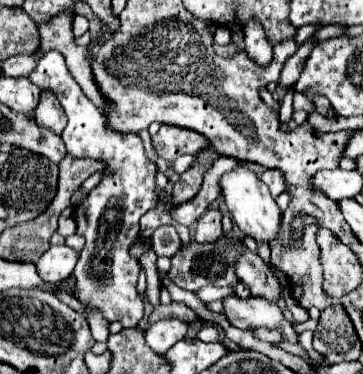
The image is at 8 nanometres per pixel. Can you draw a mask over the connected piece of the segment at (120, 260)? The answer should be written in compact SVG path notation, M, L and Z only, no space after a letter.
M58 50L48 52L32 70L30 78L36 86L50 88L58 96L68 116L68 126L62 130L62 140L68 154L74 158L92 158L106 164L100 184L90 190L86 200L78 206L78 210L74 210L78 232L86 238L86 246L80 252L80 260L74 268L80 300L100 308L110 322L118 320L124 328L138 326L144 314L144 302L136 292L140 264L128 254L128 248L138 238L138 220L158 204L158 192L154 184L156 164L144 156L138 134L116 132L108 126L106 114L100 114L100 110L96 110L96 106L84 98L84 92L72 74L68 74L64 56Z

